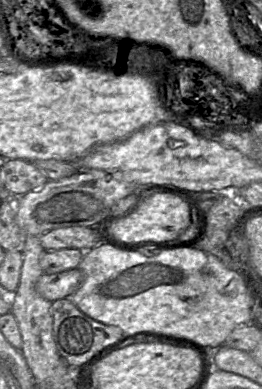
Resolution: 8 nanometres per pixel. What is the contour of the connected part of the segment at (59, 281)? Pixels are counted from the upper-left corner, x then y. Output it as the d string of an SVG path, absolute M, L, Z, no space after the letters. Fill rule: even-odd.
M79 268L60 273L43 273L36 283L36 291L44 299L53 302L67 298L81 286L83 273Z

